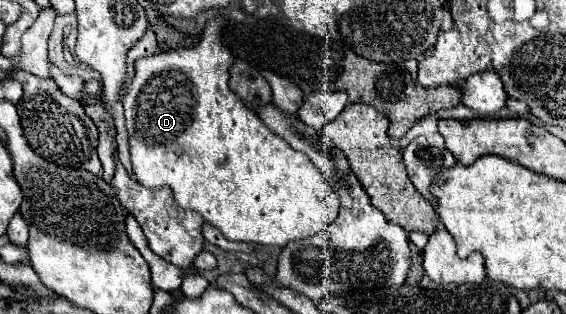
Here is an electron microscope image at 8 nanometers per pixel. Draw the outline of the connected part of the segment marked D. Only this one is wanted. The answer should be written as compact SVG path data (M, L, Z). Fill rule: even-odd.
M222 18L210 20L204 28L204 38L194 48L172 48L134 62L134 76L122 96L132 172L146 188L172 188L176 204L198 212L228 240L286 246L290 240L322 232L336 220L338 194L304 154L292 150L284 138L268 130L256 110L228 88L228 68L234 56L220 36L224 24Z

